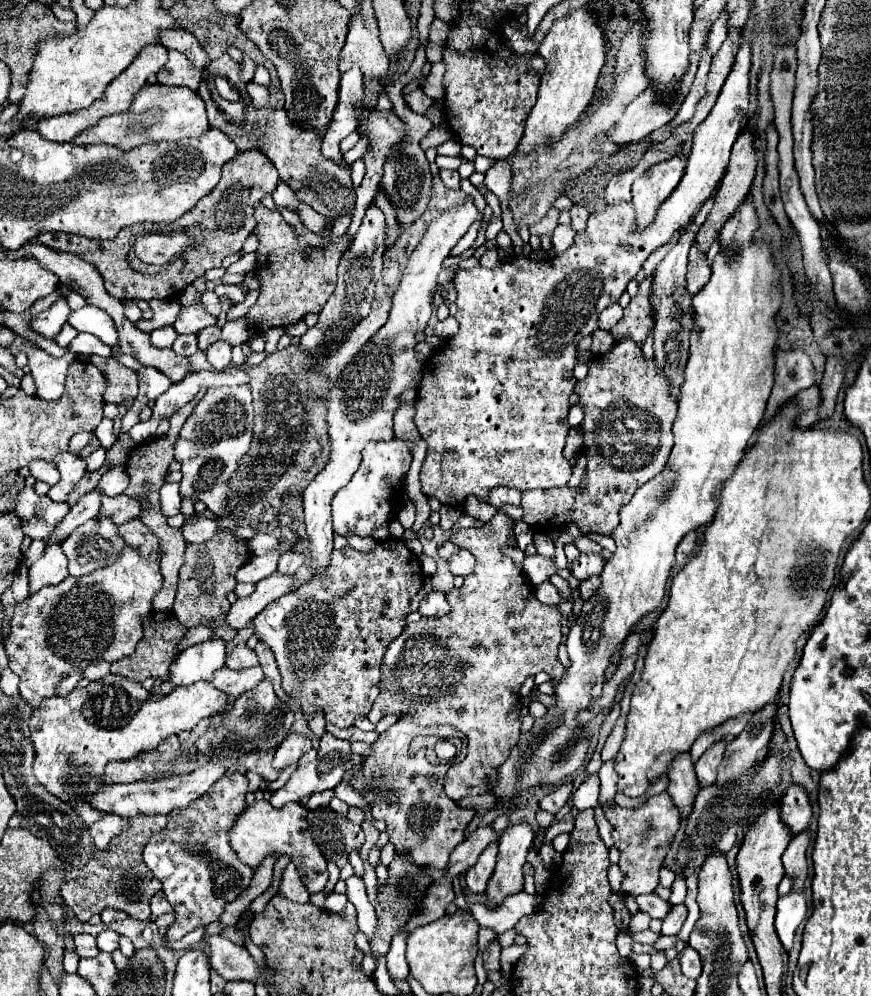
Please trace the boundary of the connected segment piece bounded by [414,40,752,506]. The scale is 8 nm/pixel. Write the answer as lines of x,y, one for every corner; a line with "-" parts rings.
744,40
722,94
708,118
696,128
686,174
672,196
660,204
656,220
648,228
638,230
632,204
620,202
606,206
602,212
590,214
586,230
578,232
574,244
558,256
546,260
512,256
506,262
500,260
494,268
476,266
456,272
456,320
460,330
446,340
442,352
434,352
424,364
424,376
416,400
414,422
428,442
428,454
420,472
424,494
436,496
442,504
460,506
470,494
486,500
488,490
494,486
518,490
566,486
572,466
562,456
562,450
564,438
570,430
566,416
570,408
568,398
576,384
572,368
576,364
578,342
598,330
600,312
620,300
628,282
638,274
644,260
654,250
668,244
676,232
682,232
690,224
692,216
704,206
704,200
708,200
708,196
718,188
724,172
728,172
732,144
746,124
750,66
752,42

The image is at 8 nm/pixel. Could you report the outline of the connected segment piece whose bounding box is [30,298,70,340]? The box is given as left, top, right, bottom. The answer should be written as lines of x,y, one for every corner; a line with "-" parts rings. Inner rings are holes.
60,298
58,302
52,304
52,308
36,314
32,320
30,320
30,328
46,338
56,338
62,330
62,326
66,324
68,320
68,304
66,304
66,298

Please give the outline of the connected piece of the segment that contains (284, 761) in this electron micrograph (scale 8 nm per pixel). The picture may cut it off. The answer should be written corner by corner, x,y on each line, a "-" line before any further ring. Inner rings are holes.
290,732
284,742
280,744
280,748
276,750
276,756
272,760
272,766
282,770
286,766
290,766
292,762
298,762
300,756
304,752
308,752
312,748
312,740
304,734
298,734
298,732

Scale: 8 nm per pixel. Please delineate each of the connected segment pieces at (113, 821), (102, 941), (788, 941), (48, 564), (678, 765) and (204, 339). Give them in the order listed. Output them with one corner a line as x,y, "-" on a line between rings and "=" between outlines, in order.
104,814
100,820
96,820
94,824
88,826
90,836
92,836
92,840
94,840
94,844
96,844
98,850
104,850
108,846
108,842
116,834
120,834
124,828
126,828
124,818
114,816
114,814
=
104,930
96,936
96,944
102,952
114,952
118,948
118,934
114,930
=
788,892
786,896
778,898
778,912
776,912
776,932
780,942
786,950
792,948
794,934
798,926
806,920
808,902
804,892
=
58,544
48,546
44,556
40,560
36,560
30,568
28,568
28,580
30,580
30,592
38,592
44,586
50,584
60,584
66,576
68,576
68,560
62,552
62,548
=
688,752
676,754
672,758
670,770
668,770
668,794
672,796
674,804
680,808
682,816
692,812
692,804
694,804
694,796
696,796
696,774
694,774
694,764
690,760
=
208,326
198,332
198,348
206,350
210,344
220,340
220,328
218,326

